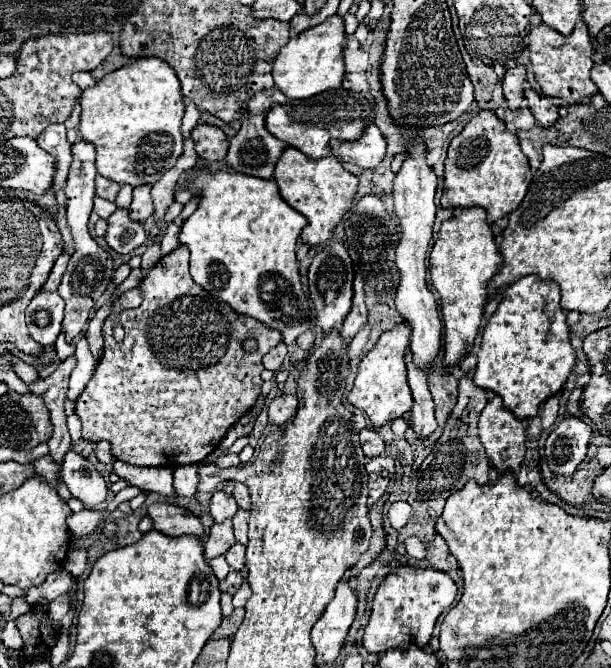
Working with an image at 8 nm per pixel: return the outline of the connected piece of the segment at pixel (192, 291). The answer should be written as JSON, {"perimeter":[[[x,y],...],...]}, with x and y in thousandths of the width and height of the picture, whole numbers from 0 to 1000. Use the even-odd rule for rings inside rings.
{"perimeter":[[[293,368],[250,398],[244,413],[231,422],[231,437],[234,455],[227,461],[182,470],[182,476],[172,479],[172,527],[152,566],[123,602],[123,620],[136,635],[136,659],[182,662],[185,683],[218,698],[290,701],[332,692],[362,665],[372,644],[417,608],[430,575],[427,536],[460,512],[460,500],[430,491],[421,479],[378,467],[372,455],[332,437],[332,431],[326,431],[309,413],[306,368]],[[191,482],[205,494],[205,506],[198,512],[188,512],[185,506]],[[404,506],[417,506],[424,512],[421,527],[408,530],[398,524],[398,512]]]}

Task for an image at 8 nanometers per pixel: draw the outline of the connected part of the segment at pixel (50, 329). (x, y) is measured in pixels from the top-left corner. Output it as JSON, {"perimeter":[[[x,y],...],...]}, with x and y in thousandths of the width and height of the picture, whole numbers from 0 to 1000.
{"perimeter":[[[64,437],[44,458],[47,500],[67,518],[87,518],[103,482],[103,446],[93,437]]]}

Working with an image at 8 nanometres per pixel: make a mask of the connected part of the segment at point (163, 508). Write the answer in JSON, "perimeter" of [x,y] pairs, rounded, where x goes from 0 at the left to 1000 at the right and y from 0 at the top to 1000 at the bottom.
{"perimeter":[[[254,751],[241,760],[241,769],[250,778],[254,793],[277,799],[277,802],[296,802],[296,799],[316,799],[316,802],[332,802],[332,784],[329,778],[286,754],[273,751]]]}

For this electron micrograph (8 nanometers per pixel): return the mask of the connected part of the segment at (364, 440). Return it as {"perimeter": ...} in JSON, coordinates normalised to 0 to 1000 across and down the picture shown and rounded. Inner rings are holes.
{"perimeter":[[[594,641],[588,653],[591,653],[591,671],[594,671],[597,683],[610,686],[610,683],[624,683],[624,680],[627,680],[630,662],[627,662],[627,653],[624,653],[617,644]]]}

